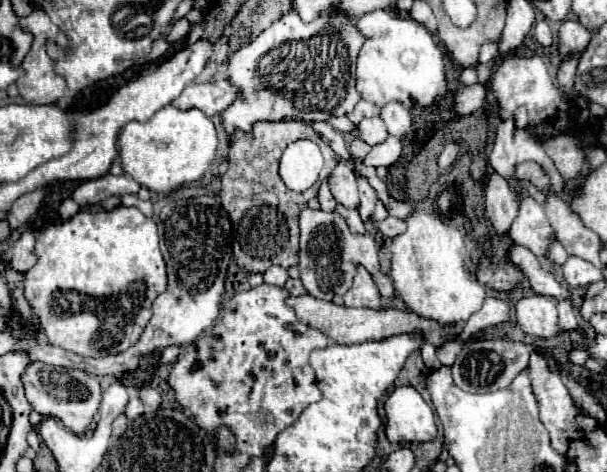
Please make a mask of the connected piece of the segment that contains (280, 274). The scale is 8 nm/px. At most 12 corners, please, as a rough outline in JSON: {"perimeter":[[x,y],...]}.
{"perimeter":[[272,265],[264,273],[264,283],[284,287],[288,271]]}

